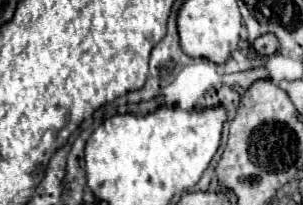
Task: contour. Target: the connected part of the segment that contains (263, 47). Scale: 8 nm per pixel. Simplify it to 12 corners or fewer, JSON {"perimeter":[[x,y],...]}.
{"perimeter":[[265,34],[253,42],[259,56],[273,56],[279,42],[273,34]]}

